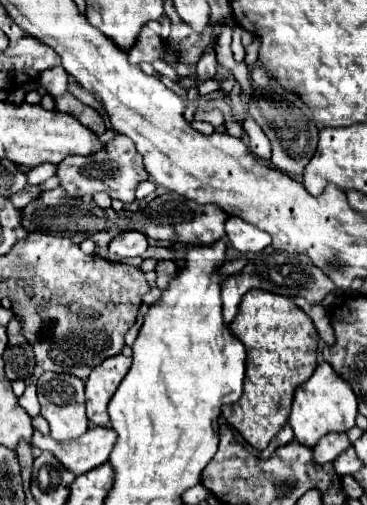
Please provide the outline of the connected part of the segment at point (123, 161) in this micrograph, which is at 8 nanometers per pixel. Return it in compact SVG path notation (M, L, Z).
M116 136L112 138L106 148L100 154L92 156L68 156L58 164L56 178L60 180L60 186L68 196L86 196L96 192L108 192L112 198L118 198L122 202L134 202L134 192L140 180L148 178L142 156L136 152L136 146L130 138Z

